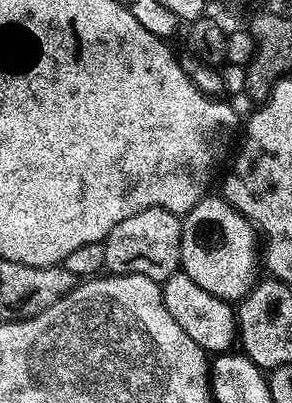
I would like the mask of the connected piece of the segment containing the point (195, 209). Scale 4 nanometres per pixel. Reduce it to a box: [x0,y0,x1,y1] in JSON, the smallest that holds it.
[179,195,257,303]

